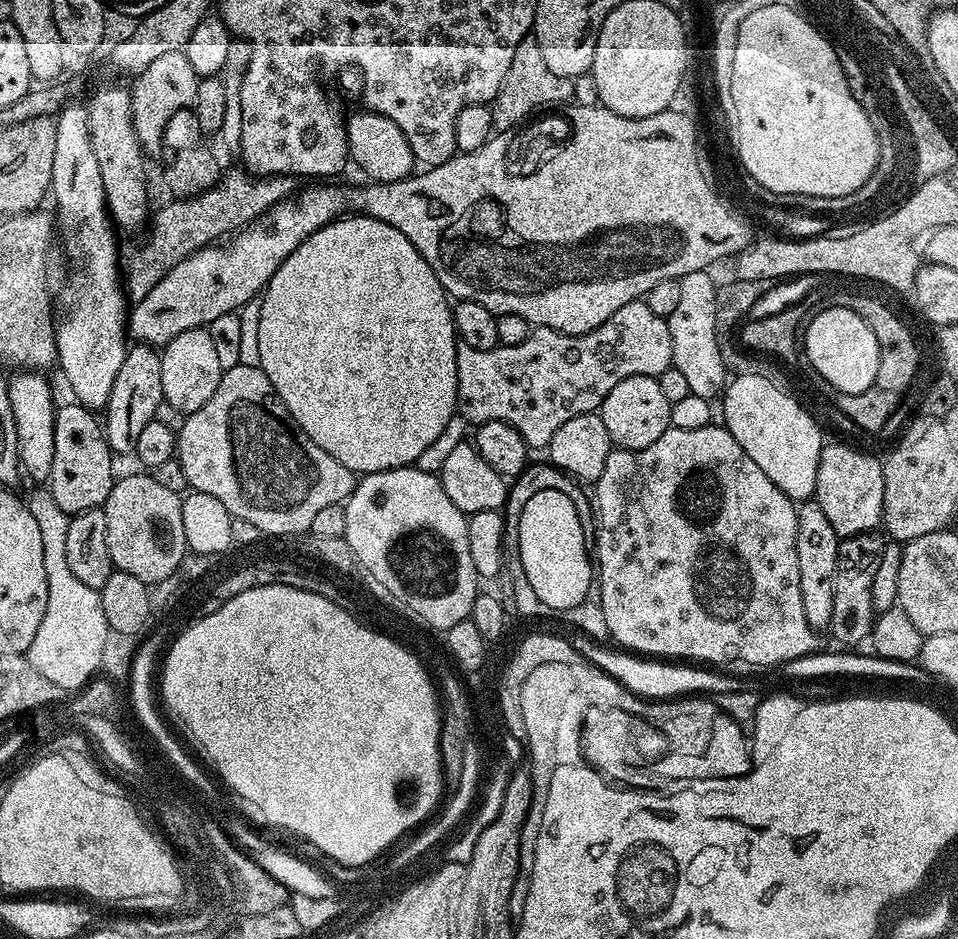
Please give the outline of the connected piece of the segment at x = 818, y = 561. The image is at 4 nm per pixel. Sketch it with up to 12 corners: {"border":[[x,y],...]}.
{"border":[[822,506],[797,507],[806,622],[827,629],[841,537]]}

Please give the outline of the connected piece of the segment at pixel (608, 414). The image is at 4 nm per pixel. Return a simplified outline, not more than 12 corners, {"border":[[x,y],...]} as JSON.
{"border":[[631,376],[598,411],[613,445],[637,452],[673,423],[657,377]]}

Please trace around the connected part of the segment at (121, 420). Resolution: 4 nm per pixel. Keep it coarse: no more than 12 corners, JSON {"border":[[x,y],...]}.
{"border":[[129,347],[102,410],[113,453],[135,453],[163,403],[160,352]]}

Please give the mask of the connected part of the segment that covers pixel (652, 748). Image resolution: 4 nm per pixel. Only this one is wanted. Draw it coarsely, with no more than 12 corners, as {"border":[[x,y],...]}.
{"border":[[591,707],[580,746],[608,776],[644,770],[664,742],[614,708]]}

